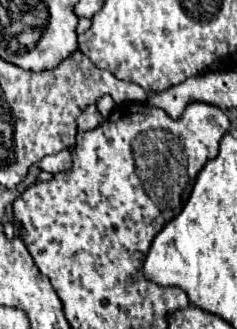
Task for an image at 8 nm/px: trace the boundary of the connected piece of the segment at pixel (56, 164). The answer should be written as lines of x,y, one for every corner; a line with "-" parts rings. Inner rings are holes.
68,149
56,153
56,155
48,155
44,157
42,161
38,161
38,165
42,171
48,171
48,173
60,173
60,171
66,171
72,167
72,155

